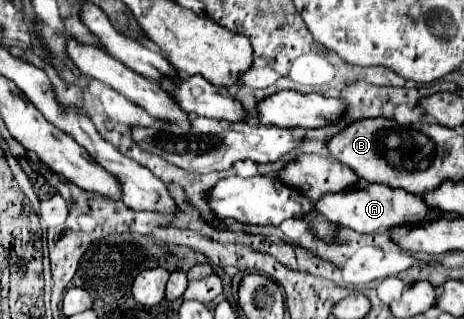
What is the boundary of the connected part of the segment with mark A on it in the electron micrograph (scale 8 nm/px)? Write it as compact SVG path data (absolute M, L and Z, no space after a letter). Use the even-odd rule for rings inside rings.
M368 185L364 189L348 189L338 193L322 195L316 203L316 213L324 215L328 221L354 229L358 233L374 233L374 231L388 231L398 225L416 225L430 219L440 217L438 211L430 211L420 195L406 193L402 189L390 189L386 185Z

